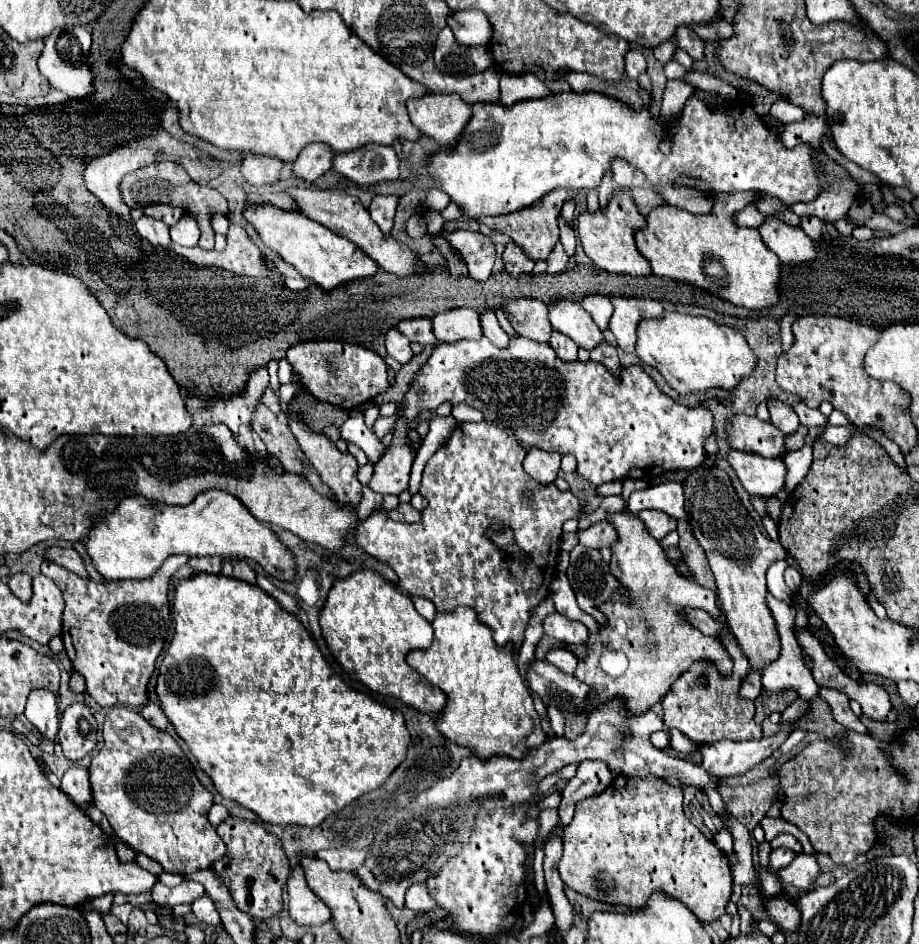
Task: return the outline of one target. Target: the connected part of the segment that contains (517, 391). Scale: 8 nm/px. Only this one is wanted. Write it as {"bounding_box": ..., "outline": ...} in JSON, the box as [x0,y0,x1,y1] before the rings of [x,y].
{"bounding_box":[369,334,713,496],"outline":[[[519,334],[509,338],[509,344],[505,348],[495,346],[485,336],[479,340],[441,342],[433,348],[429,360],[417,372],[409,392],[401,402],[399,418],[393,426],[393,440],[387,452],[375,464],[375,472],[369,482],[371,490],[379,494],[399,496],[407,488],[409,470],[415,460],[413,442],[409,440],[409,432],[413,430],[411,424],[421,412],[433,414],[443,402],[449,402],[451,406],[467,404],[471,408],[477,408],[479,412],[483,412],[485,420],[513,432],[517,440],[523,442],[523,446],[553,450],[561,456],[573,454],[577,458],[577,472],[597,486],[625,478],[653,480],[665,472],[697,468],[707,458],[703,444],[713,432],[713,414],[709,408],[689,408],[675,402],[665,392],[661,392],[655,380],[639,364],[621,368],[621,374],[615,376],[601,362],[563,362],[549,344],[535,342]]]}

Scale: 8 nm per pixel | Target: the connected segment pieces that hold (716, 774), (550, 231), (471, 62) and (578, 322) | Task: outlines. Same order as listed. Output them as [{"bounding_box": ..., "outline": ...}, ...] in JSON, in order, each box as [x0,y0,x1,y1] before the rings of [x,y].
[{"bounding_box":[701,698,809,782],"outline":[[[797,698],[793,700],[793,704],[789,704],[789,708],[785,710],[785,716],[781,720],[781,732],[777,736],[771,736],[771,738],[761,738],[761,740],[747,740],[747,742],[729,742],[729,740],[721,740],[721,742],[713,742],[713,744],[705,744],[701,746],[701,754],[703,754],[703,762],[701,766],[705,768],[705,772],[713,778],[717,778],[719,782],[721,780],[727,780],[731,776],[741,776],[745,774],[747,770],[751,770],[757,762],[761,762],[763,758],[769,758],[771,752],[775,752],[783,742],[785,738],[789,736],[791,732],[791,722],[795,718],[799,718],[801,714],[805,714],[809,708],[809,702],[803,700],[803,698]]]},{"bounding_box":[481,190,575,260],"outline":[[[551,190],[549,194],[545,194],[545,198],[539,198],[533,206],[521,208],[513,214],[503,214],[503,216],[491,216],[491,218],[481,218],[481,222],[485,226],[489,226],[491,230],[497,230],[501,234],[507,234],[511,240],[515,240],[519,246],[523,246],[523,250],[527,250],[527,256],[531,256],[533,260],[545,260],[551,252],[551,248],[555,246],[557,238],[559,238],[559,228],[557,228],[557,214],[561,212],[561,206],[567,198],[575,198],[573,190]]]},{"bounding_box":[435,26,493,76],"outline":[[[445,26],[439,32],[437,44],[435,44],[435,66],[451,76],[471,76],[477,72],[487,70],[493,64],[489,58],[487,46],[459,46],[449,30]]]},{"bounding_box":[549,298,603,350],"outline":[[[559,298],[549,304],[549,322],[555,330],[571,336],[579,346],[589,350],[603,340],[601,330],[595,326],[587,310],[569,298]]]}]

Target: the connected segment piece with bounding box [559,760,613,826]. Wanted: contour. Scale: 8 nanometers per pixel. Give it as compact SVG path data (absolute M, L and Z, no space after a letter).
M591 760L581 762L577 768L577 774L567 782L567 786L563 790L563 800L559 804L559 814L561 814L559 822L563 826L567 826L573 818L575 806L585 798L601 794L611 782L613 782L613 778L611 778L605 762L591 762Z

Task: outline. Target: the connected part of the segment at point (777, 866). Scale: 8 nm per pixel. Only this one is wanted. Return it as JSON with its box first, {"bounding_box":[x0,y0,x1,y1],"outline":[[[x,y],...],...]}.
{"bounding_box":[769,848,795,872],"outline":[[[787,848],[771,850],[771,854],[769,854],[769,868],[777,872],[777,870],[781,870],[783,866],[787,866],[793,858],[795,858],[795,852],[791,852],[791,850],[787,850]]]}

